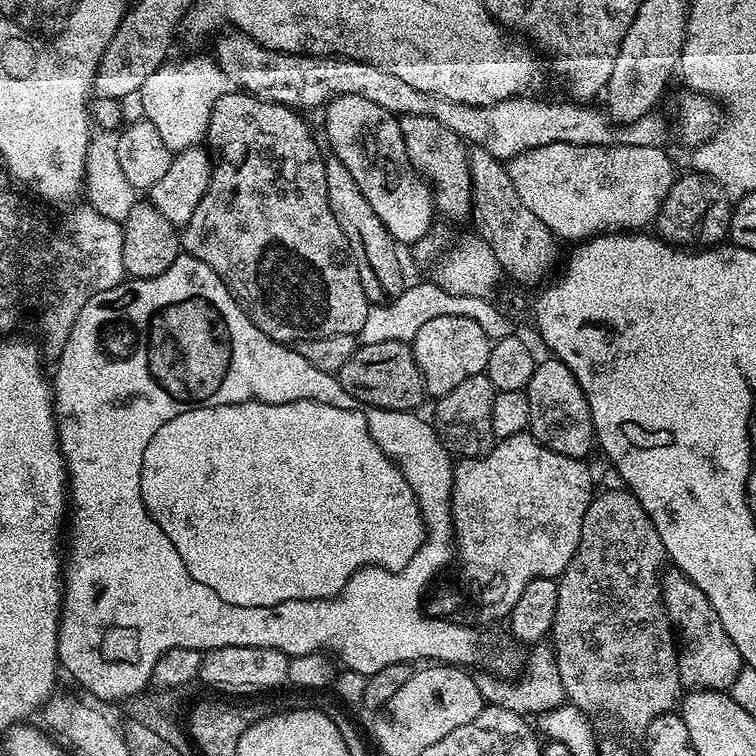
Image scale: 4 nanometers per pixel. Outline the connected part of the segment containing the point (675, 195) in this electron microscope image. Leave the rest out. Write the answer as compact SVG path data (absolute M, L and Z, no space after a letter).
M688 170L685 176L684 173L677 175L670 194L666 194L654 221L655 235L670 246L687 246L692 250L703 250L719 245L723 241L720 239L725 239L728 236L733 207L734 204L729 193L725 192L724 187L717 180L712 179L711 176L704 176L701 172Z

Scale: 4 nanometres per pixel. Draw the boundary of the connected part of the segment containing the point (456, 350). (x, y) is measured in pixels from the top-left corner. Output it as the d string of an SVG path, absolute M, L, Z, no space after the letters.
M466 317L433 318L418 330L410 343L414 362L424 379L425 393L432 398L450 394L465 378L481 375L487 369L493 345L478 323Z

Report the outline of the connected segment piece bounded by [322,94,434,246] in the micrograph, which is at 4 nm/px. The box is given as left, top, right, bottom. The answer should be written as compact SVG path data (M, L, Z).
M342 94L333 96L323 109L324 132L328 135L328 144L334 150L334 156L343 162L350 170L351 177L358 182L366 201L374 208L378 218L385 223L386 230L390 232L396 243L400 246L415 245L417 240L429 235L434 217L434 201L432 189L418 175L417 170L411 165L406 154L406 146L403 145L400 133L400 121L392 113L382 110L378 102L370 102L370 98L362 98L358 94Z

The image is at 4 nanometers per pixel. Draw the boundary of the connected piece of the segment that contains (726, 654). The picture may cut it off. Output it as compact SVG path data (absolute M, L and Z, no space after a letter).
M674 566L663 573L662 587L664 605L669 618L672 619L673 629L678 633L681 681L692 690L731 689L734 678L738 678L740 673L742 661L738 654L738 646L734 646L730 634L726 634L726 626L722 626L722 618L718 618L714 606L710 606L706 594L702 594L702 590L694 586L689 576L682 574Z

